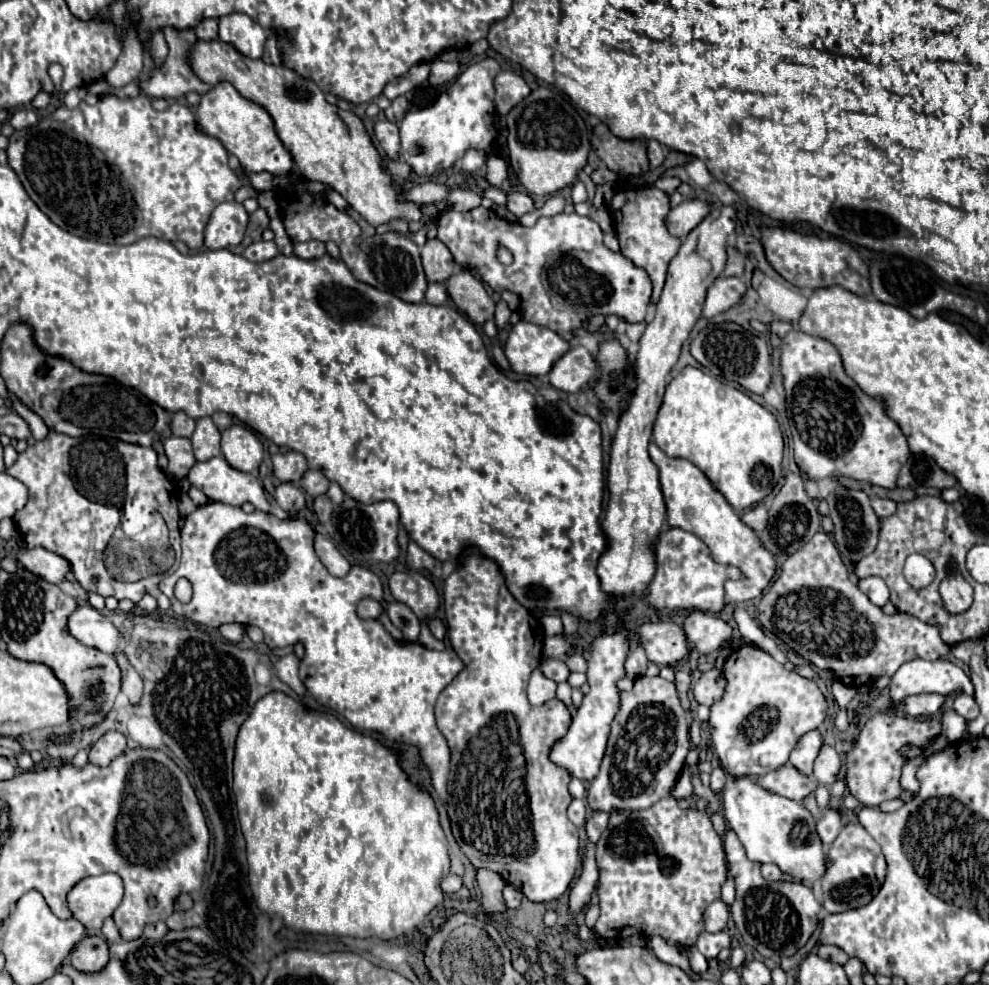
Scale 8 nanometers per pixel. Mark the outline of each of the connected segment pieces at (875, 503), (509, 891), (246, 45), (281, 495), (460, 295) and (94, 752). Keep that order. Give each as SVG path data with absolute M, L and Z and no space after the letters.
M871 499L871 507L877 513L877 517L889 517L897 511L897 503L889 499Z
M507 885L505 889L503 889L503 897L505 897L505 903L507 903L507 907L519 907L519 901L521 901L521 893L519 893L519 889L515 889L513 885Z
M231 13L219 19L219 39L233 45L239 53L259 59L263 55L267 31L249 15Z
M281 483L275 491L275 501L285 511L303 509L305 507L305 491L295 483Z
M459 271L447 279L447 293L453 303L477 325L493 319L495 303L487 295L481 281L477 281L469 271Z
M109 731L105 733L91 749L89 749L89 761L93 765L99 767L107 767L113 759L117 759L119 755L123 755L127 749L125 743L125 735L117 733L117 731Z

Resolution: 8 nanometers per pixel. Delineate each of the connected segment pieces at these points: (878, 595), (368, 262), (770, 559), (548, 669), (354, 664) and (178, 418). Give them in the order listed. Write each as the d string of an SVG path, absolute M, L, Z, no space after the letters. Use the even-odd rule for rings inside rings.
M865 577L859 579L857 587L869 597L871 603L883 607L889 601L889 589L885 585L885 581L881 581L881 577Z
M297 179L293 185L283 189L283 193L279 193L277 201L281 207L281 219L291 241L333 241L341 249L343 263L359 281L373 285L375 289L393 293L407 303L421 303L427 291L427 279L423 273L419 247L405 233L399 231L363 237L361 227L347 213L339 211L333 203L329 203L329 199L325 197L327 191L331 191L331 187L325 183Z
M649 443L649 457L659 469L659 483L661 493L665 493L669 527L679 527L697 535L707 545L715 563L737 567L743 573L743 579L725 581L727 603L743 603L759 597L775 575L775 557L767 549L761 549L761 541L757 541L753 529L739 519L733 507L723 499L721 493L717 493L717 489L713 489L711 481L693 463L687 459L667 457L655 443Z
M543 659L541 663L541 673L547 677L547 679L553 679L553 681L567 681L571 671L569 667L563 663L563 661L557 661L557 659Z
M225 503L201 505L185 517L181 529L181 563L173 575L161 579L159 589L171 599L173 611L193 623L207 627L219 627L223 623L255 625L265 633L265 643L271 649L283 649L303 641L305 657L301 659L299 679L307 687L307 693L311 693L321 705L341 713L353 727L377 731L391 743L417 745L423 763L431 771L431 781L443 799L449 775L449 747L447 739L435 725L433 707L445 685L449 685L449 681L453 681L463 669L461 659L453 649L433 651L419 643L399 643L377 619L359 619L355 613L357 603L369 595L383 595L381 581L373 571L361 565L353 565L341 579L333 577L313 551L315 531L309 519L311 511L307 509L289 521L281 521L271 513L245 513L241 507ZM181 577L193 585L193 597L189 603L181 603L173 595L173 587Z
M177 411L177 413L173 413L171 429L173 429L173 435L175 437L191 437L193 435L193 429L195 429L195 419L191 419L185 413Z

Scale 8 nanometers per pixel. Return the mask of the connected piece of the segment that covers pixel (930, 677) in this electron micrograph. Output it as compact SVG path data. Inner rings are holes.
M913 659L903 663L891 677L889 689L893 701L901 701L917 693L947 695L951 691L965 691L967 695L973 695L971 679L961 667L947 659Z

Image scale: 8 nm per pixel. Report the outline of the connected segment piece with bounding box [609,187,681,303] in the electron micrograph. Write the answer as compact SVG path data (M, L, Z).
M645 187L645 189L629 189L629 191L617 191L609 203L609 211L615 221L615 231L621 243L621 253L635 265L647 271L651 283L653 283L653 295L651 303L659 301L659 289L663 287L667 265L673 259L675 245L681 245L681 239L673 237L667 231L665 219L667 213L671 211L669 205L669 195L655 189L655 187Z

